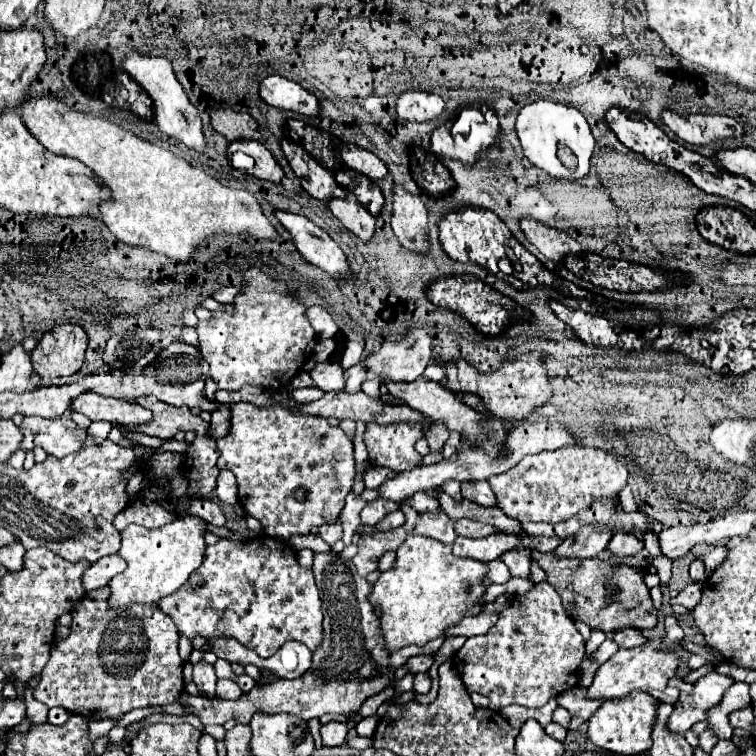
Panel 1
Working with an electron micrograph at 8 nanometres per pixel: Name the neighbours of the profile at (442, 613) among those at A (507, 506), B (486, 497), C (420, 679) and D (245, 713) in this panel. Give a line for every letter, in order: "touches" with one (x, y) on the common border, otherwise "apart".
A: apart
B: apart
C: apart
D: touches (383, 636)

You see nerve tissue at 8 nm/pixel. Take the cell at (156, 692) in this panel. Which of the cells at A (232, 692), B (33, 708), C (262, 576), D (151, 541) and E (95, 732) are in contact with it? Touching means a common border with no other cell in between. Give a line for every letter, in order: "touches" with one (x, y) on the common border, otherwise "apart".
A: apart
B: touches (35, 697)
C: touches (170, 616)
D: touches (130, 603)
E: touches (105, 717)

